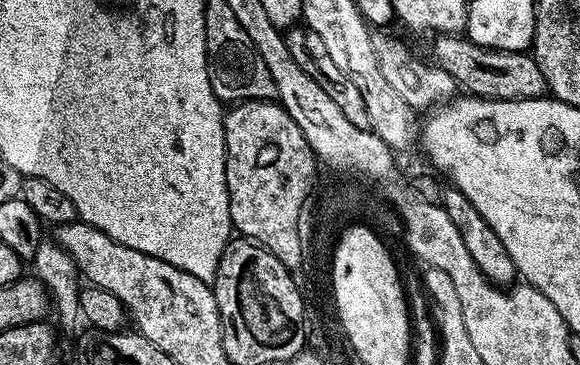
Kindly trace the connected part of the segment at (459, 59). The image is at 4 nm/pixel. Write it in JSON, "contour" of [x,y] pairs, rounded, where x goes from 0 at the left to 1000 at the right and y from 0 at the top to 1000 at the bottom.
{"contour":[[[791,93],[759,96],[745,118],[745,151],[750,181],[769,189],[776,211],[783,211],[788,230],[809,260],[826,260],[829,271],[864,271],[866,277],[886,277],[888,271],[928,271],[945,249],[941,211],[934,211],[934,189],[928,189],[924,164],[916,148],[902,140],[853,140],[838,134],[831,123],[817,123]]]}

